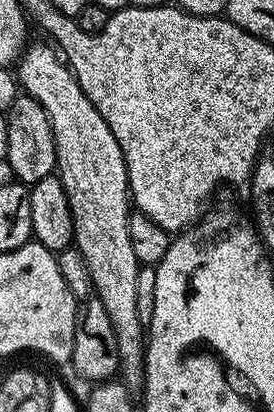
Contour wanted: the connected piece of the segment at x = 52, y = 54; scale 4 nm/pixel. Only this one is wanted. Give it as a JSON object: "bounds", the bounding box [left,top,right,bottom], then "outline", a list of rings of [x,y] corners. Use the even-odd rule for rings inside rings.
{"bounds":[17,44,145,388],"outline":[[[31,44],[24,49],[17,62],[19,85],[25,91],[26,97],[37,100],[49,116],[55,141],[57,176],[65,188],[65,196],[69,196],[69,212],[73,216],[75,229],[73,244],[81,252],[81,256],[85,256],[85,264],[89,264],[94,297],[99,298],[101,304],[105,304],[105,312],[109,312],[109,320],[113,320],[113,332],[117,336],[119,353],[118,373],[121,375],[121,381],[128,388],[134,388],[134,386],[139,388],[143,385],[145,328],[137,316],[137,276],[141,263],[135,254],[135,241],[131,239],[127,165],[121,148],[117,144],[117,136],[109,132],[109,124],[101,120],[101,112],[97,112],[97,108],[93,108],[85,92],[81,92],[79,81],[72,74],[71,67],[65,64],[64,59],[50,45],[47,46]]]}

